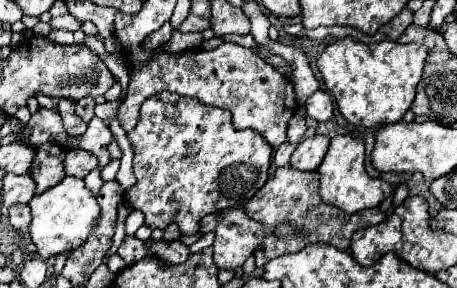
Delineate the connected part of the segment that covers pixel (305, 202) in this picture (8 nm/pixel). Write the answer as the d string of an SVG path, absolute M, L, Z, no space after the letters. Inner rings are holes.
M292 166L276 168L274 176L256 192L252 200L248 200L244 210L249 217L263 223L270 232L267 239L254 252L256 268L262 268L270 260L283 254L294 253L308 246L310 242L324 242L324 244L332 244L338 250L348 250L352 234L364 224L362 218L364 212L346 214L322 202L318 194L318 172L300 172ZM284 222L298 227L300 235L278 238L275 235L276 226Z

